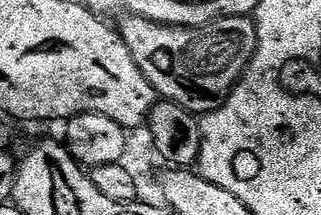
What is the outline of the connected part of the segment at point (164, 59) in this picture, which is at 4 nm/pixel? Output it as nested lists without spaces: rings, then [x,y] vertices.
[[[124,17],[117,29],[129,48],[137,68],[149,80],[160,99],[175,102],[196,116],[212,114],[231,87],[242,78],[257,48],[254,17],[221,18],[209,26],[188,30],[181,26],[161,26],[144,18]]]

